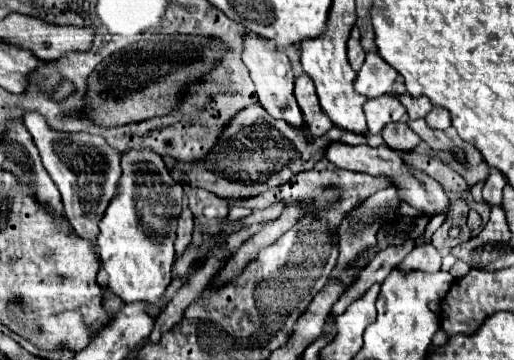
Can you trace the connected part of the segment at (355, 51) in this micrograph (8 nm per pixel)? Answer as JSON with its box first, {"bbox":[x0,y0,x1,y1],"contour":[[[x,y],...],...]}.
{"bbox":[349,26,365,72],"contour":[[[355,26],[353,32],[351,32],[351,38],[349,38],[349,64],[351,64],[351,68],[353,68],[355,72],[359,72],[363,60],[365,60],[365,50],[361,48],[359,30],[357,30],[357,26]]]}

